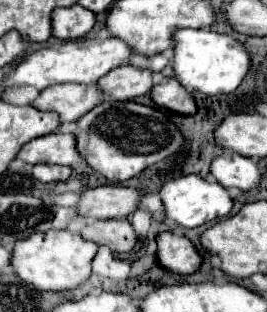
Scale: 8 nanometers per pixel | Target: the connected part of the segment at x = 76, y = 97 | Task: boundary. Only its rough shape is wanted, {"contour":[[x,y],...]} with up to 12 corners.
{"contour":[[61,83],[31,105],[77,121],[97,103],[97,85]]}

